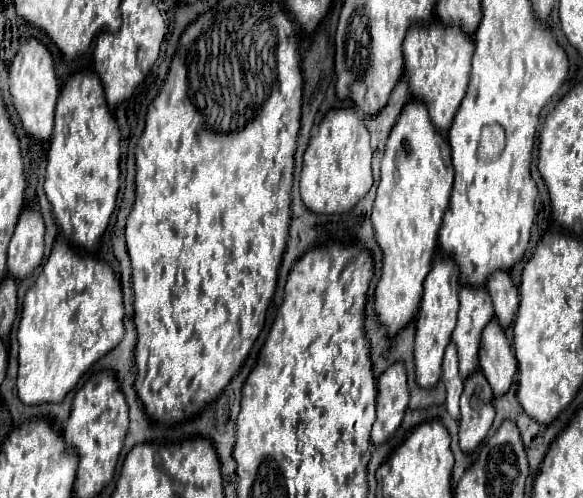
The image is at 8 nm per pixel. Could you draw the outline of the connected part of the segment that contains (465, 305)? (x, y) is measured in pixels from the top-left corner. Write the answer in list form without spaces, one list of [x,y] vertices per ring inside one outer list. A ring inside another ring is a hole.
[[[462,285],[458,299],[458,325],[452,333],[452,341],[458,347],[460,375],[466,379],[472,375],[472,371],[478,369],[480,333],[484,325],[494,317],[494,309],[486,289],[468,289],[468,285]]]

